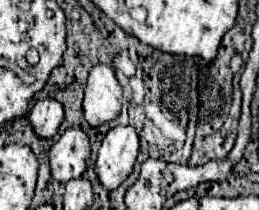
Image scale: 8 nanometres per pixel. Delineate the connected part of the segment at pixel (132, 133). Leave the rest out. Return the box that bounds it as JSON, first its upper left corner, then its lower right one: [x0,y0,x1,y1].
[97,125,139,189]

